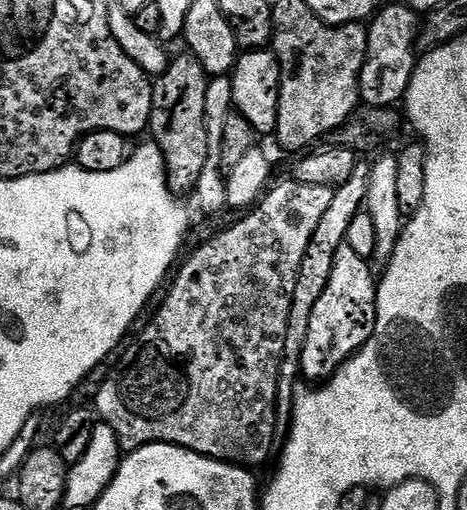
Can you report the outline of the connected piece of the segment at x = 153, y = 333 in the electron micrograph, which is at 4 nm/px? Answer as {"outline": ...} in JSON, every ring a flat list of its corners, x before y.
{"outline":[[288,178,284,184,272,187,246,213,244,220,236,222,232,228,227,228,223,233,212,235,206,244,198,245,195,253,182,261,178,269,179,277,170,281,171,289,165,292,163,304,158,312,150,317,151,325,139,336,136,344,126,345,127,353,120,358,108,371,99,386,99,393,93,397,93,408,98,419,109,425,119,436,119,446,123,450,144,448,146,444,176,444,196,452,202,456,212,456,214,460,225,460,240,466,263,464,271,456,271,447,275,444,277,433,275,430,275,399,279,385,279,371,285,350,285,330,289,326,289,310,293,298,293,286,297,286,297,274,301,270,301,258,305,258,305,250,309,250,309,238,313,238,313,230,317,230,317,222,325,215,329,202,333,202,334,188,329,186,313,186,303,184,300,180]]}

